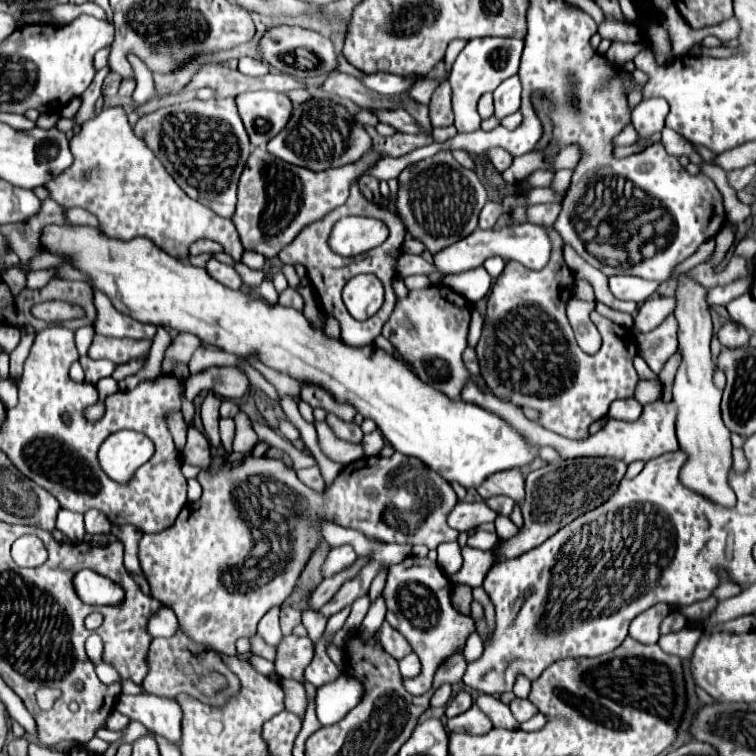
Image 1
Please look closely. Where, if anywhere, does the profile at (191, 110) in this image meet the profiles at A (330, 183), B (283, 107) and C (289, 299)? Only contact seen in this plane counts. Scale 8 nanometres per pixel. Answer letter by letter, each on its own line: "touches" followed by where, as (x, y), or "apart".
A: touches (238, 181)
B: touches (242, 122)
C: apart

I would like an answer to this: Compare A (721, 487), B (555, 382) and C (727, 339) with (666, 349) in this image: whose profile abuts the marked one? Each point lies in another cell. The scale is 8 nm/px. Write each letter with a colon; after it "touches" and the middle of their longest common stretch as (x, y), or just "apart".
A: touches (677, 330)
B: touches (637, 345)
C: apart

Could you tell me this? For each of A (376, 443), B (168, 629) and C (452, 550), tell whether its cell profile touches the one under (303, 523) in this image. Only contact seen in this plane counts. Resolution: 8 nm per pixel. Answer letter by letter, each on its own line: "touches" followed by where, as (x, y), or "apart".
A: touches (371, 456)
B: touches (175, 615)
C: touches (445, 541)

